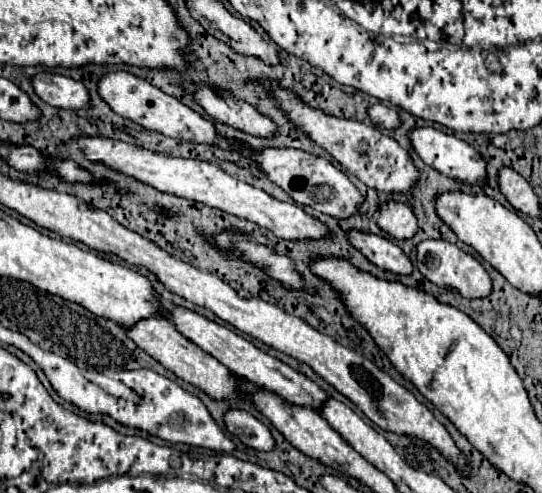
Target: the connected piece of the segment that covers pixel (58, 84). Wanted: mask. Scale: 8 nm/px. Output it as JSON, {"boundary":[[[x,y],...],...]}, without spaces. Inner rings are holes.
{"boundary":[[[36,73],[32,77],[34,93],[52,107],[82,109],[88,107],[88,91],[80,81],[60,73]]]}

